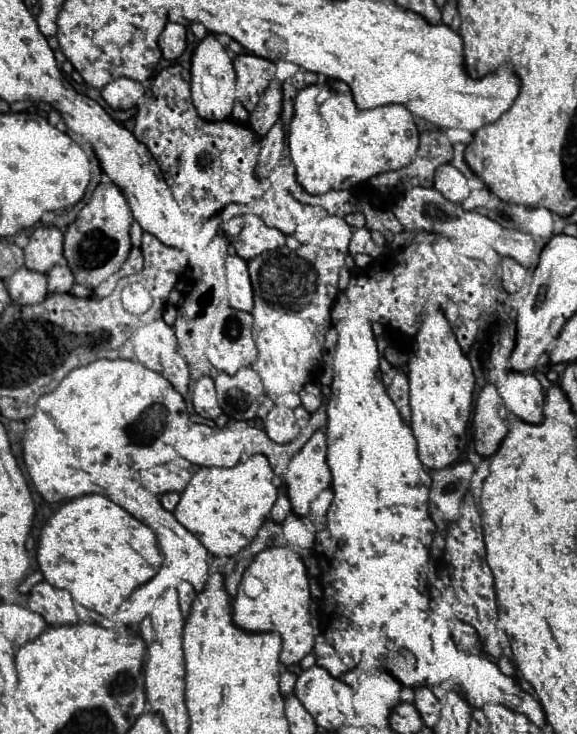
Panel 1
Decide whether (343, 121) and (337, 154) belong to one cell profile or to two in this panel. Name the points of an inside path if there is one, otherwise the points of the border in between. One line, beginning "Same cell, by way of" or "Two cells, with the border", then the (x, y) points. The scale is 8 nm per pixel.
Same cell, by way of (343, 138)

